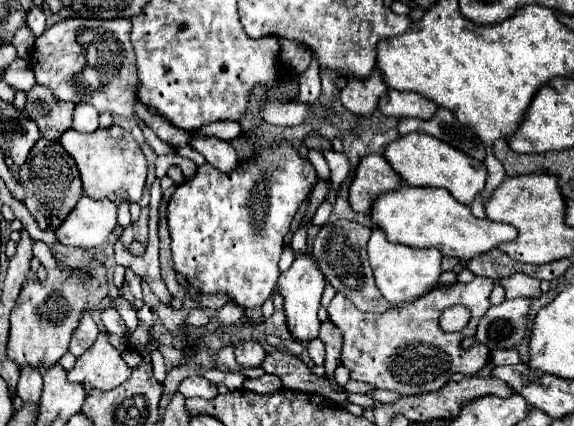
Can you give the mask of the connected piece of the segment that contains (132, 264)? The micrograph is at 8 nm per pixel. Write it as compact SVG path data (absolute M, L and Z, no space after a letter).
M155 180L151 184L151 214L149 214L149 246L145 250L145 254L141 256L133 256L122 245L120 239L114 245L114 258L118 265L125 266L129 270L133 270L139 278L143 278L151 290L157 294L157 298L161 302L171 300L171 294L161 278L161 270L159 270L159 236L157 236L157 206L161 200L161 188L159 188L159 180Z

